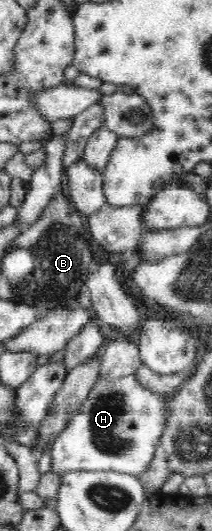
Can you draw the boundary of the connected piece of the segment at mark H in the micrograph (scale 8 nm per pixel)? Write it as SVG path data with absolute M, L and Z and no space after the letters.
M101 378L96 381L88 397L82 402L66 427L54 438L51 446L51 470L59 476L63 471L109 471L138 476L151 464L155 449L167 420L167 396L151 392L135 378Z

